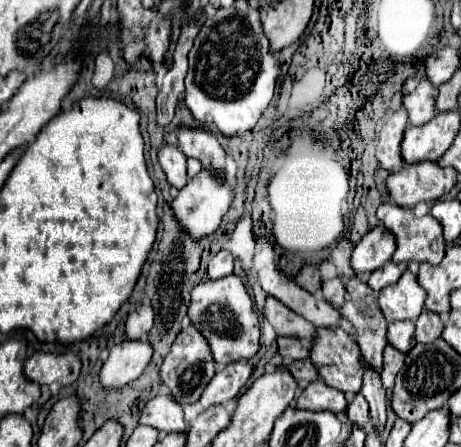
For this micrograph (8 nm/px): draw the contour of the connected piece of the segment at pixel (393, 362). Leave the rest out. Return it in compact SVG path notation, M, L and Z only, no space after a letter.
M387 345L385 347L385 351L383 351L383 371L381 371L381 379L383 379L383 385L387 389L393 387L395 375L403 367L403 359L405 359L405 355L401 351L397 351L393 345Z

